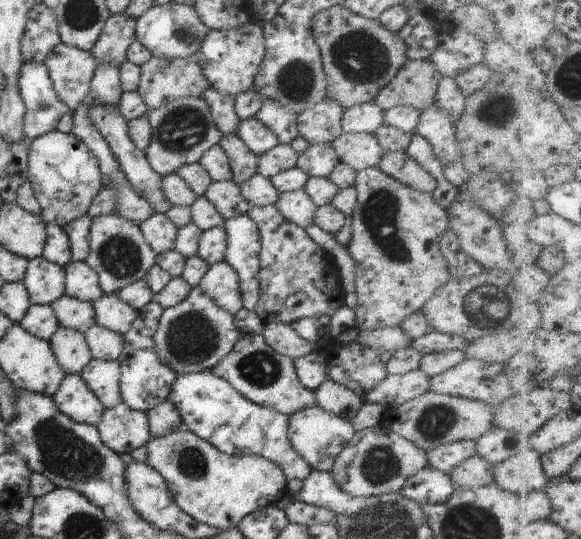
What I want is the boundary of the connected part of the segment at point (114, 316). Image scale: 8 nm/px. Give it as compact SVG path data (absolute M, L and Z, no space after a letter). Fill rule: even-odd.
M116 293L102 295L91 302L95 312L95 323L124 336L133 320L136 320L137 310L122 302Z

